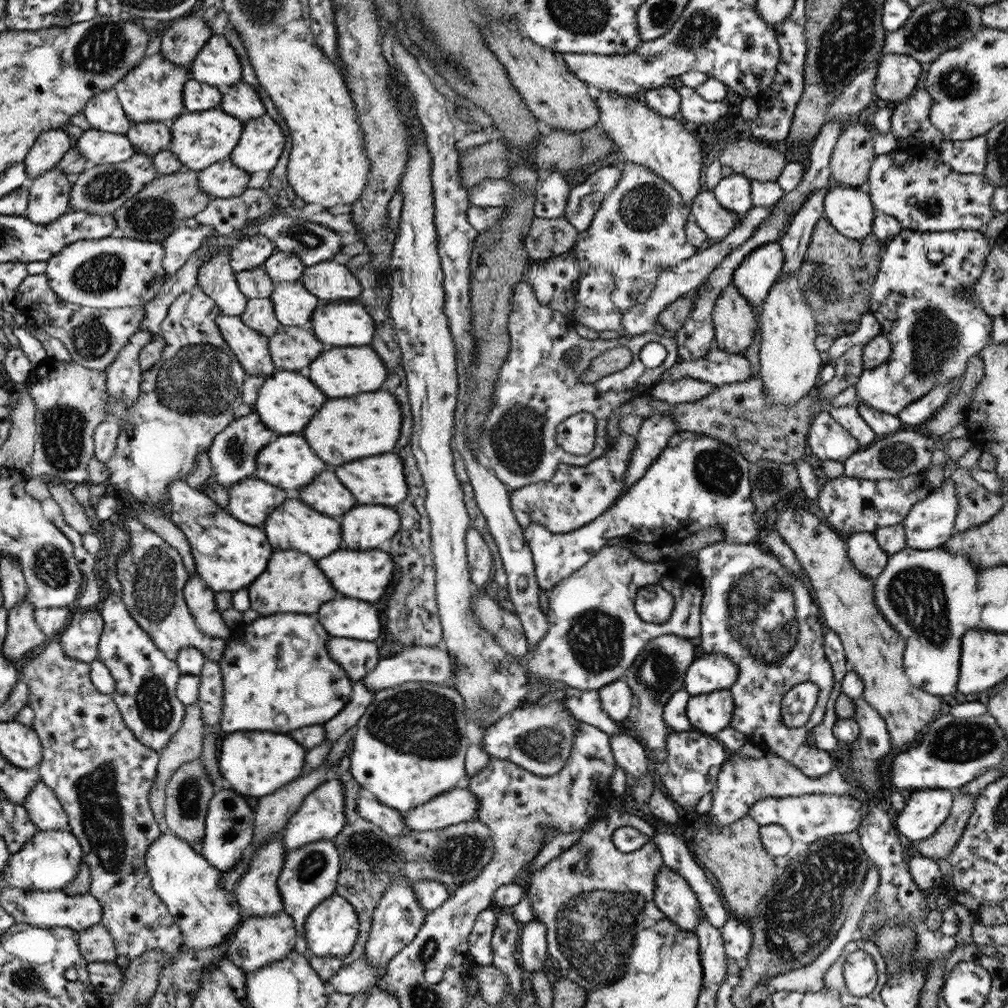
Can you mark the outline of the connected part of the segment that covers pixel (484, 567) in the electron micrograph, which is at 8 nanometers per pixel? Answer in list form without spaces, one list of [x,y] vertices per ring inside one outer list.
[[[471,527],[466,533],[465,545],[470,580],[475,588],[483,589],[492,572],[492,553],[482,535]]]

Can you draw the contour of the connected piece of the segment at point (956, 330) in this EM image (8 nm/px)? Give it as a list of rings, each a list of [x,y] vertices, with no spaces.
[[[902,229],[891,238],[881,252],[879,271],[872,285],[869,312],[881,325],[881,336],[892,344],[892,354],[886,364],[874,370],[864,370],[855,384],[857,399],[878,410],[897,416],[912,402],[930,393],[932,389],[964,375],[968,362],[990,345],[992,321],[989,314],[975,303],[975,282],[983,273],[986,257],[993,249],[984,230],[952,230],[937,233],[914,232]]]

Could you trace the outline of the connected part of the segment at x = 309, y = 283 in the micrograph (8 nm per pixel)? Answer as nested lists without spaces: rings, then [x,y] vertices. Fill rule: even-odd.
[[[335,260],[324,261],[309,266],[300,281],[317,295],[321,303],[354,298],[362,292],[360,282],[350,274],[343,260],[338,263]]]

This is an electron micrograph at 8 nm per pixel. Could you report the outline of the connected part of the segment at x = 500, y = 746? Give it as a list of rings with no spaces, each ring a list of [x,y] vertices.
[[[536,700],[530,706],[515,708],[497,724],[486,728],[481,745],[489,756],[509,760],[537,775],[553,775],[565,765],[581,724],[571,715],[563,700],[552,702],[546,707],[539,705]]]

